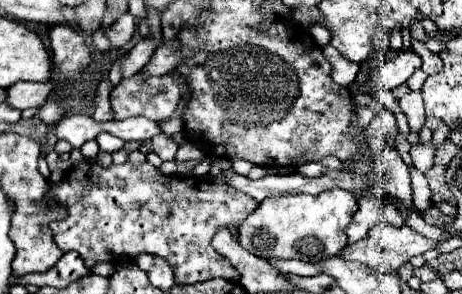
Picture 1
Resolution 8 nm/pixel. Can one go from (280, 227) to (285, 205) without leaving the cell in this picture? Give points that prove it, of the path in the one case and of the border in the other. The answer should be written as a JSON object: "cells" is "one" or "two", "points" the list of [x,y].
{"cells":"one","points":[[284,216]]}

